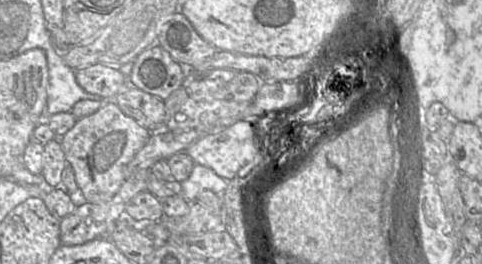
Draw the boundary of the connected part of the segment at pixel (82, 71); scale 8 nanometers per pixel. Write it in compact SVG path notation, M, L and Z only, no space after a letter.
M103 64L79 68L75 71L75 77L85 91L96 94L101 99L113 99L130 85L129 78L118 67Z

